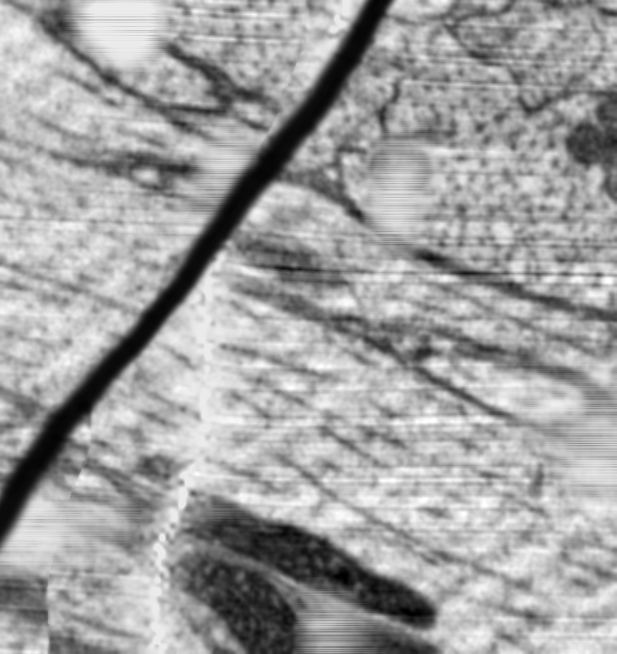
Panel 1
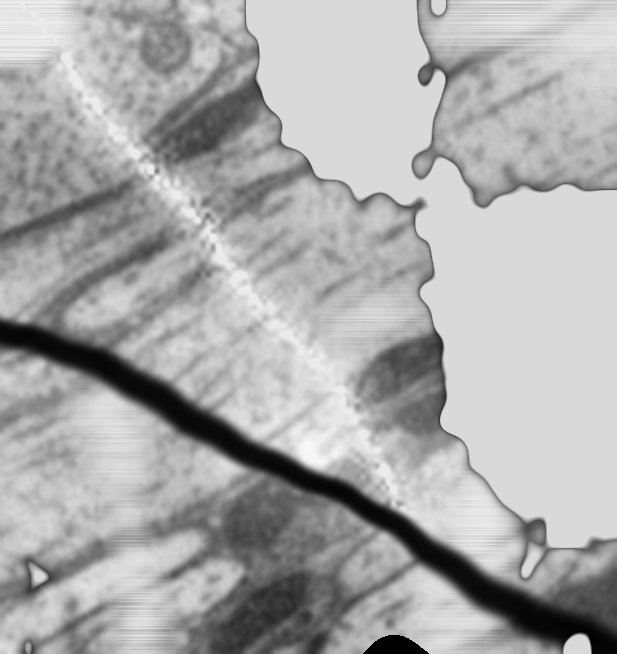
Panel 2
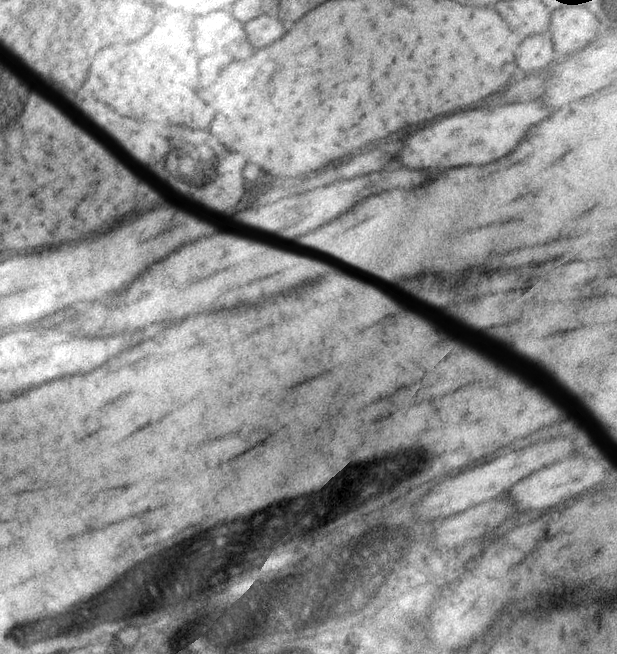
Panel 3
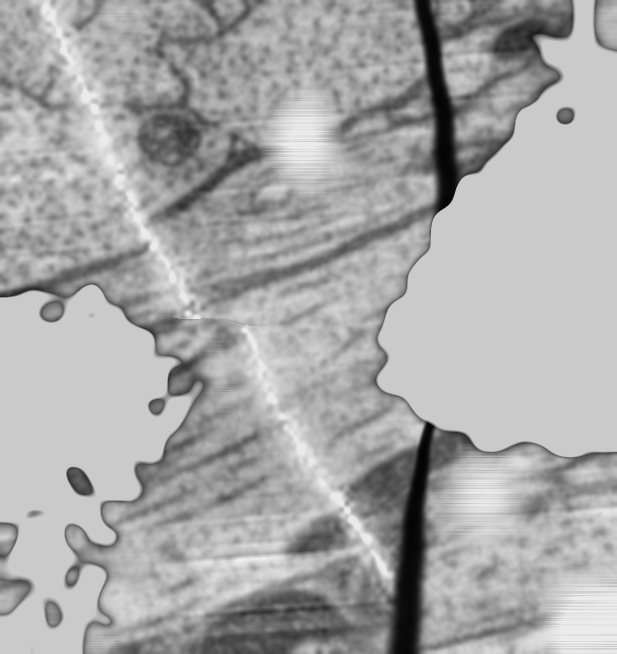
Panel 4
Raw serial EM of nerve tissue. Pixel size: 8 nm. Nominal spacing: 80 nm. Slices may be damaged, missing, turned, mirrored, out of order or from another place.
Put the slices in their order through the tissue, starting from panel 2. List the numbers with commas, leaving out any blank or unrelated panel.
2, 4, 1, 3

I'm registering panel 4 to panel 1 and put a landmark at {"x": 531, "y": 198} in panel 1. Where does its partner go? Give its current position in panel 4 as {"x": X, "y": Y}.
{"x": 39, "y": 182}

